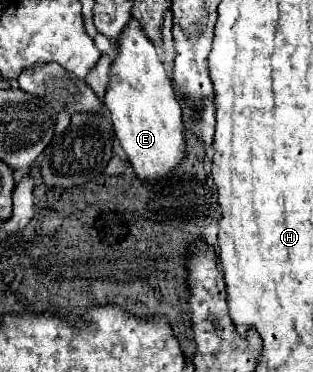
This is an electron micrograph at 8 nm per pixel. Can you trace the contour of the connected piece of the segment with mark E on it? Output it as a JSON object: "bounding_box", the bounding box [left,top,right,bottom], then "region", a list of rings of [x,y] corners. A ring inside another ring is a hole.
{"bounding_box":[104,20,184,180],"region":[[[130,20],[118,36],[118,56],[110,68],[104,104],[110,112],[114,134],[128,162],[142,180],[170,174],[184,158],[182,108],[174,96],[172,78],[158,56],[156,46],[142,32],[138,20]]]}

